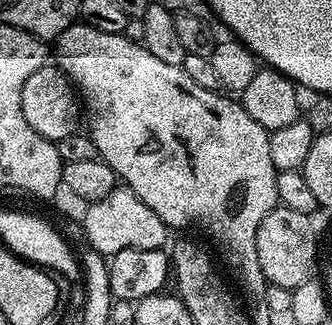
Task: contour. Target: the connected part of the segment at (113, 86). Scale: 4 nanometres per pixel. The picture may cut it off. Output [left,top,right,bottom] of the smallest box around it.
[55,21,278,309]

